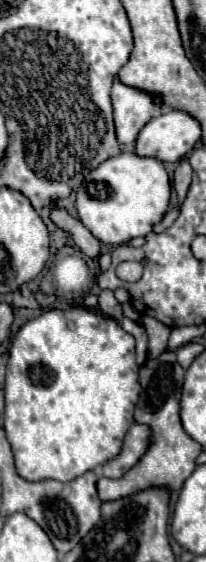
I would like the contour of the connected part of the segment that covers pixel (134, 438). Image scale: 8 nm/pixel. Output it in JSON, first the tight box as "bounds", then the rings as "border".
{"bounds":[101,423,151,479],"border":[[[133,423],[129,427],[127,435],[125,435],[121,453],[101,467],[101,475],[103,477],[111,477],[111,479],[123,477],[141,459],[141,455],[147,451],[149,443],[151,443],[151,431],[149,431],[149,427]]]}

